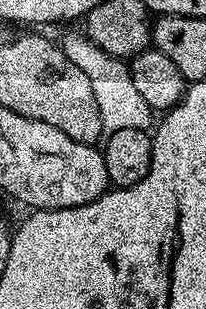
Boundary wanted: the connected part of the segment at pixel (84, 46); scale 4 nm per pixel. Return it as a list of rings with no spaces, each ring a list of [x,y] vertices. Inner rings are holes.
[[[78,34],[65,36],[61,39],[61,46],[65,57],[69,57],[69,61],[73,61],[73,65],[77,65],[81,73],[85,73],[85,77],[89,77],[89,85],[93,85],[93,97],[97,97],[97,109],[101,109],[104,132],[110,133],[117,129],[147,131],[152,126],[153,110],[137,93],[130,66],[124,60],[116,59],[114,55],[93,45],[93,41],[89,41],[86,34]]]

